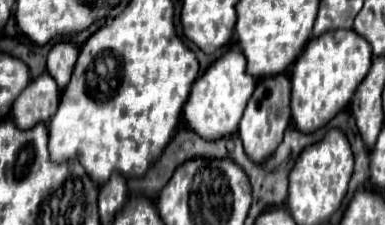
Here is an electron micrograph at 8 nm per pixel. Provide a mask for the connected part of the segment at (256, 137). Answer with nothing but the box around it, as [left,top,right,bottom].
[239,74,291,164]

